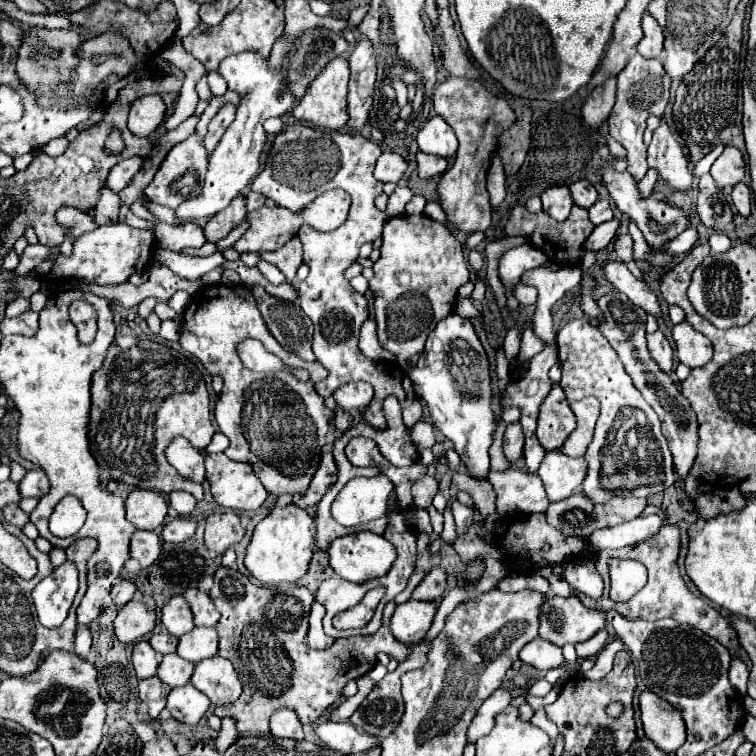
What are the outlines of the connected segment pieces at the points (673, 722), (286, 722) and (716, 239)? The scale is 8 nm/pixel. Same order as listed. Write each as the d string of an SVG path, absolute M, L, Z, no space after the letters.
M643 690L639 696L641 722L645 736L663 752L675 752L685 742L685 724L679 712L667 704L667 700L655 696L651 690Z
M279 708L271 716L271 734L293 738L293 740L303 740L303 726L299 722L299 716L289 708Z
M713 234L709 238L709 246L715 250L715 254L723 254L731 248L731 238L727 234Z

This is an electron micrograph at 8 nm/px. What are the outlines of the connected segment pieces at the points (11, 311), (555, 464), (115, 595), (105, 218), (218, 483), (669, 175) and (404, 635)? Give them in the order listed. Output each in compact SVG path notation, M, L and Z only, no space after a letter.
M17 298L6 306L5 316L8 318L14 318L22 314L30 308L30 301L26 298Z
M551 450L545 454L537 474L545 484L549 500L559 502L581 490L583 478L587 476L587 460Z
M117 580L113 586L111 586L111 600L115 606L123 606L127 604L133 594L135 594L135 584L131 580Z
M103 188L103 196L99 198L99 206L95 206L95 224L107 226L115 224L119 214L119 196L111 188Z
M207 454L205 470L211 494L223 508L257 510L267 498L267 490L253 474L251 464L229 460L225 454Z
M665 120L653 134L653 140L649 144L647 162L649 162L649 168L657 170L659 178L669 188L679 190L679 192L691 192L693 176L687 170L689 158L683 154L681 142L669 130Z
M407 600L395 608L391 618L391 632L403 644L417 644L427 636L437 612L435 602L415 602Z

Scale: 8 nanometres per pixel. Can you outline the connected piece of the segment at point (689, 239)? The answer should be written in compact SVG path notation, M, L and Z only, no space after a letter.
M687 228L687 230L683 230L679 236L675 236L673 242L669 240L669 242L662 247L662 250L663 252L677 256L677 254L689 252L695 244L697 244L697 230L695 230L695 228Z

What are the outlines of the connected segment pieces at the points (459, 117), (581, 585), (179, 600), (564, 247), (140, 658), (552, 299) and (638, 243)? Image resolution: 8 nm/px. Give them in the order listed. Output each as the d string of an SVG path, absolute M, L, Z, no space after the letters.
M447 78L445 82L441 82L433 94L433 108L435 114L439 114L455 130L455 136L459 140L455 162L441 176L437 184L437 194L439 206L447 216L447 224L455 226L451 234L455 236L455 240L461 242L461 246L465 246L469 234L485 232L491 224L485 174L493 152L493 140L513 124L515 114L505 98L491 94L481 82L469 82L463 78Z
M577 558L577 560L571 560L563 572L563 578L575 586L577 590L593 596L593 598L599 598L601 592L603 592L603 580L601 576L595 572L595 566L593 566L593 560L589 558Z
M175 594L165 602L165 606L161 610L161 622L167 628L167 632L177 638L195 626L189 604L181 594Z
M515 206L511 210L511 218L505 226L505 232L507 236L523 236L527 234L529 236L529 242L543 250L551 262L557 262L557 264L575 264L579 262L581 258L581 246L583 242L587 240L587 236L591 234L595 226L589 222L589 216L587 216L587 210L585 208L579 208L579 206L573 206L571 210L571 216L563 222L557 222L555 218L551 218L547 212L539 212L539 214L529 214L525 206Z
M139 640L135 644L135 648L133 648L133 666L135 666L135 672L137 672L139 680L157 674L159 660L157 660L157 654L147 640Z
M539 266L533 270L527 270L521 276L521 282L527 286L535 286L539 292L537 300L537 312L533 320L533 328L537 336L543 338L543 342L553 342L553 320L551 320L551 306L571 288L575 288L581 282L581 270L577 266L551 270L549 267Z
M635 222L629 224L629 234L631 234L631 238L635 241L633 245L633 259L636 260L640 257L649 257L652 255L652 248L647 244L643 234L641 234L641 230L637 228Z

